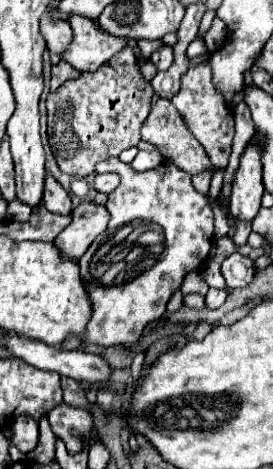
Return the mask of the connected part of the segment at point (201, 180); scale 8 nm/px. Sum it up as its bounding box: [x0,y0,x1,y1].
[192,172,212,194]

